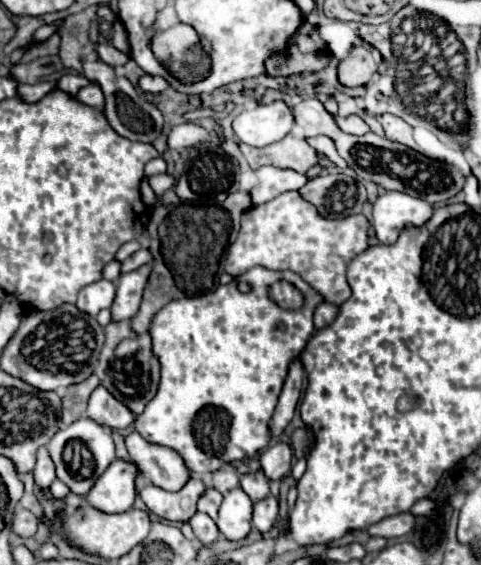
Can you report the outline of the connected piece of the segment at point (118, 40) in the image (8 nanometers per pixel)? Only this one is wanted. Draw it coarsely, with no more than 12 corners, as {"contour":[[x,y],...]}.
{"contour":[[119,20],[113,28],[113,46],[129,54],[125,28]]}

